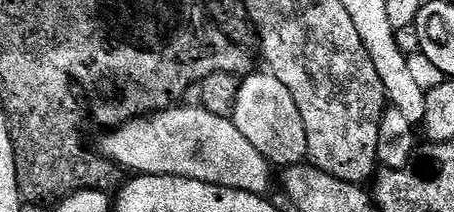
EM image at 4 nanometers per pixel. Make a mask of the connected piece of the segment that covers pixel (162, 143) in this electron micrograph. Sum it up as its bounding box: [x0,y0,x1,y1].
[99,105,269,195]

